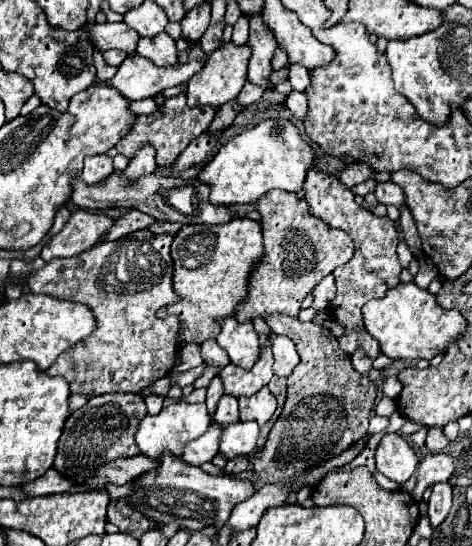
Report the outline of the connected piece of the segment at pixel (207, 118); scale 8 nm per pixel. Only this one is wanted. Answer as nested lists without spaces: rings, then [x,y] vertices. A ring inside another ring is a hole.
[[[179,93],[175,97],[165,99],[165,107],[159,107],[155,113],[151,115],[139,115],[133,123],[133,127],[129,129],[129,133],[115,145],[119,155],[125,155],[127,159],[133,159],[135,153],[143,147],[143,145],[151,145],[155,149],[155,159],[159,167],[167,167],[171,165],[183,147],[189,145],[189,141],[195,137],[195,133],[203,133],[205,129],[209,129],[211,121],[215,117],[215,109],[213,107],[189,107],[187,105],[187,93]]]

